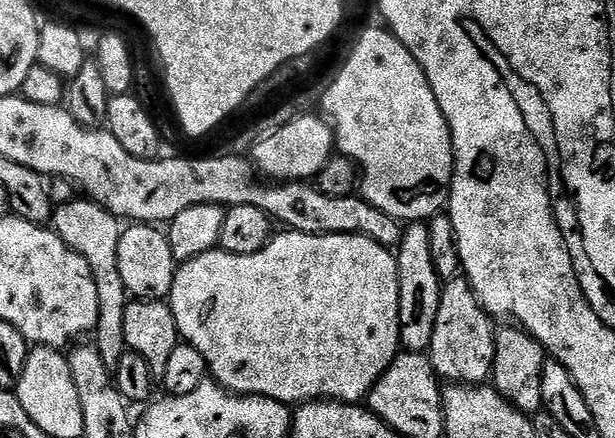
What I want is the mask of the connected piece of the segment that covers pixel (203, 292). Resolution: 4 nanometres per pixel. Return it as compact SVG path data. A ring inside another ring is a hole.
M283 230L280 231L280 233L280 236L279 233L272 235L271 240L257 254L238 256L237 254L229 254L222 250L216 250L201 254L192 260L182 261L182 263L176 267L169 303L173 310L173 318L177 322L177 330L179 331L180 337L197 350L201 350L201 358L205 358L210 379L214 380L215 383L221 387L226 388L228 392L234 392L236 396L264 396L265 398L273 398L277 402L288 406L302 406L321 400L333 400L341 404L359 404L360 402L366 401L367 395L371 393L377 381L385 374L385 370L389 370L389 366L395 361L395 357L398 356L401 351L399 342L399 275L397 274L395 252L364 236L310 236L304 232L292 232L290 230Z

